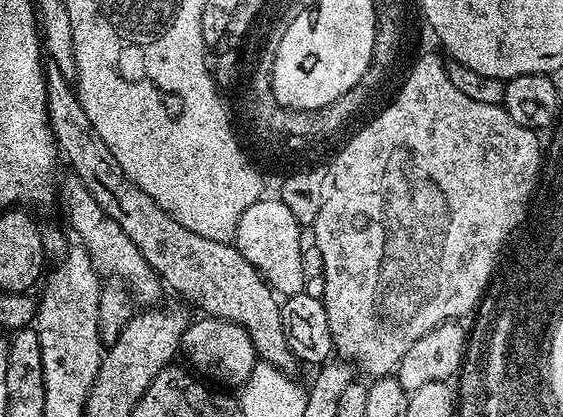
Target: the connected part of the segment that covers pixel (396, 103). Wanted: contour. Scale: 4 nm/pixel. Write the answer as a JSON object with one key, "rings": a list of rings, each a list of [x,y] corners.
{"rings":[[[437,53],[411,64],[405,84],[398,89],[397,96],[388,100],[389,111],[373,122],[372,126],[365,123],[361,131],[355,132],[349,144],[334,157],[333,168],[330,166],[327,171],[327,179],[331,184],[328,195],[323,201],[323,209],[319,209],[319,217],[315,217],[311,224],[313,239],[321,254],[321,275],[325,278],[325,284],[320,294],[327,309],[327,325],[331,325],[333,350],[342,360],[351,362],[358,372],[366,371],[369,377],[392,376],[403,361],[403,353],[407,353],[407,349],[411,349],[411,345],[415,345],[423,333],[435,329],[441,323],[464,320],[464,315],[478,306],[486,293],[485,277],[493,263],[494,251],[507,243],[518,230],[517,222],[526,218],[527,208],[534,198],[543,170],[543,143],[541,147],[537,140],[538,132],[534,128],[519,125],[519,121],[505,112],[504,106],[482,105],[480,101],[471,101],[471,97],[459,93],[459,89],[451,85],[451,77],[447,77],[445,64],[446,60]]]}

